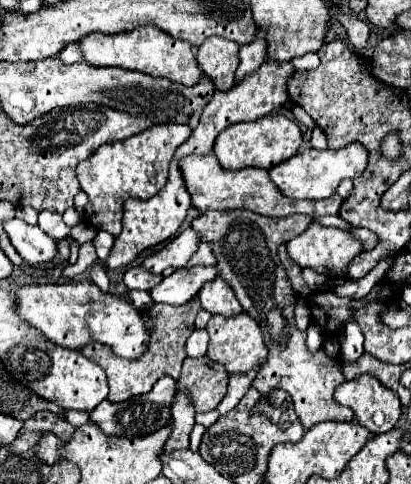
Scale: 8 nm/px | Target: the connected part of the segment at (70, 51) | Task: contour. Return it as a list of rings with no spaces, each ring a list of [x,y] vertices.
[[[73,43],[73,45],[67,45],[67,47],[61,49],[61,53],[57,53],[55,57],[61,59],[61,61],[65,61],[65,63],[77,63],[77,61],[81,59],[81,53],[79,53],[77,49],[79,49],[79,47],[75,47],[75,43]]]

